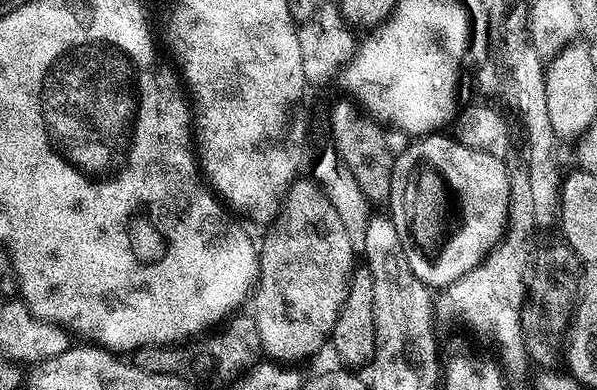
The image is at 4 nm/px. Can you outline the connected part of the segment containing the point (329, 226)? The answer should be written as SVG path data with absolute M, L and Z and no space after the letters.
M312 179L294 180L285 193L285 201L273 224L268 226L265 242L259 245L259 276L251 297L251 316L259 327L261 348L266 358L277 363L301 363L313 357L333 336L335 319L345 302L349 290L349 276L355 268L355 254L343 229L338 212L331 201Z

